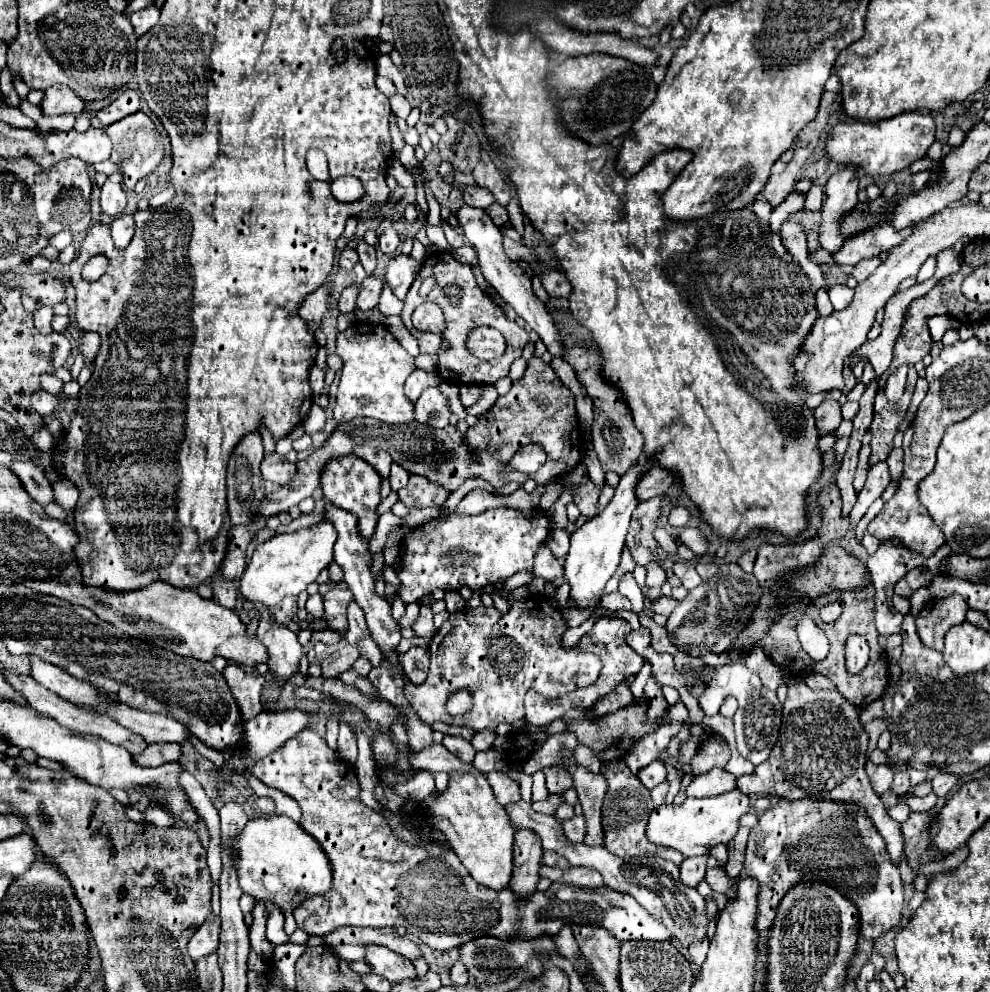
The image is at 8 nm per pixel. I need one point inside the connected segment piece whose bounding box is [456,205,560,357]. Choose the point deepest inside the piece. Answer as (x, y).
(513, 285)

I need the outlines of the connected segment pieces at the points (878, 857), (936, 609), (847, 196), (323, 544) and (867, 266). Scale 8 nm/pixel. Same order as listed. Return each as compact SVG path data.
M780 797L774 807L764 811L758 817L758 823L752 827L748 845L746 845L746 859L742 873L748 877L758 877L760 881L760 913L758 925L760 931L772 927L776 909L784 895L794 889L802 881L818 881L826 883L836 889L840 895L848 897L858 907L860 917L860 935L868 939L876 939L890 931L892 927L900 925L902 907L904 907L904 889L900 881L898 867L892 863L884 839L880 837L874 821L868 817L866 809L856 803L842 803L842 801L814 801L814 799L796 799L788 801Z
M950 595L944 599L930 599L916 617L916 629L924 645L942 651L944 635L952 625L966 621L968 605L960 595Z
M846 167L830 175L826 183L826 201L822 205L822 223L820 223L820 247L834 253L844 243L842 221L848 217L858 199L858 175L852 167Z
M322 521L308 529L298 529L294 533L274 535L272 539L260 543L254 549L252 559L240 579L242 597L250 603L264 605L272 613L274 623L288 625L298 613L298 595L306 591L306 587L316 581L318 573L334 561L334 543L336 529L328 521Z
M872 257L872 259L862 259L858 265L854 265L854 279L860 283L860 281L866 281L872 273L874 273L874 269L880 265L882 261L880 261L880 257Z

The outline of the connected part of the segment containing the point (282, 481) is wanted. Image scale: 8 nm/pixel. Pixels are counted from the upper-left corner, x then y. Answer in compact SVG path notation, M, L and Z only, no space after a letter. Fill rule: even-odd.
M272 453L272 455L266 455L262 465L260 465L260 471L262 471L262 477L266 481L272 481L272 483L278 483L278 485L286 485L290 483L292 475L294 475L294 465L288 463L284 457L280 457L278 453Z

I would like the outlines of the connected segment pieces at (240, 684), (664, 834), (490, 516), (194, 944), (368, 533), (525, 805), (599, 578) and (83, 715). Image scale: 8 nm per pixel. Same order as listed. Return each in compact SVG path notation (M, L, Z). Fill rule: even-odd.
M228 663L224 667L222 675L228 681L228 687L238 703L240 717L244 717L244 721L256 717L256 713L262 711L260 709L260 689L271 676L248 673L244 667L240 667L236 663Z
M734 789L722 795L714 797L702 797L702 799L686 799L684 805L660 805L650 813L648 825L646 825L646 839L654 845L668 847L680 851L684 857L692 855L704 855L710 847L724 843L728 845L736 831L738 831L738 819L740 815L750 811L750 799Z
M498 507L476 517L452 515L428 521L410 531L400 547L402 571L398 579L404 585L400 597L404 603L418 601L436 587L446 591L470 587L476 591L486 583L496 585L500 579L508 579L514 573L530 573L534 569L534 555L544 545L550 529L550 517L542 509L518 511Z
M208 917L208 921L204 925L200 925L200 929L192 935L192 939L188 941L188 955L192 959L200 959L212 951L216 951L218 945L218 933L220 933L220 919L216 917Z
M356 455L338 457L336 461L330 461L322 473L322 491L324 491L326 499L334 501L334 505L338 505L358 517L358 531L364 539L370 539L376 529L376 521L378 521L376 507L382 501L380 487L382 487L382 479L376 473L376 469L372 469L366 461L360 461L360 457L356 457Z
M516 801L516 803L508 803L506 811L514 823L516 829L532 829L540 835L542 839L542 847L560 853L562 857L566 857L572 865L584 865L584 867L592 867L596 871L602 873L606 887L622 891L622 893L630 893L654 919L658 919L660 923L664 923L672 933L674 939L682 945L682 947L690 947L690 943L698 941L704 937L706 933L706 911L704 911L704 899L702 895L694 889L688 887L680 881L680 867L664 857L658 857L656 853L648 853L644 857L616 857L612 855L606 847L600 849L592 849L584 843L574 843L564 835L564 829L560 825L560 821L556 817L550 815L542 815L536 813L528 801Z
M646 457L644 461L634 463L622 475L622 479L620 479L620 483L616 487L616 493L614 493L612 501L608 503L608 507L572 533L570 551L566 555L564 569L566 569L566 581L570 583L570 597L574 599L578 609L588 609L588 607L600 603L600 595L604 591L604 585L608 583L608 579L618 569L622 547L624 547L624 539L626 539L628 525L630 525L630 517L632 517L632 513L634 513L634 509L638 505L636 485L642 479L642 475L652 469L654 463L656 461L652 461L652 457Z
M2 669L2 671L4 671L4 675L6 675L6 679L8 679L8 683L10 683L12 687L16 687L16 689L28 699L28 703L30 703L36 711L40 711L40 713L56 719L60 725L64 725L64 727L68 727L68 729L72 729L72 731L76 731L76 733L98 735L98 737L102 737L102 739L106 739L106 741L110 741L110 743L114 743L114 745L124 747L124 749L130 751L132 755L144 751L144 747L146 747L144 739L142 739L142 737L136 737L132 731L124 729L122 725L118 725L118 723L112 721L110 717L100 715L100 713L94 713L94 711L90 713L90 711L86 711L86 709L80 709L80 707L76 707L76 705L70 705L68 701L64 701L62 697L58 697L56 693L48 691L44 685L36 683L32 677L24 677L24 675L18 675L16 671L8 671L8 669Z

